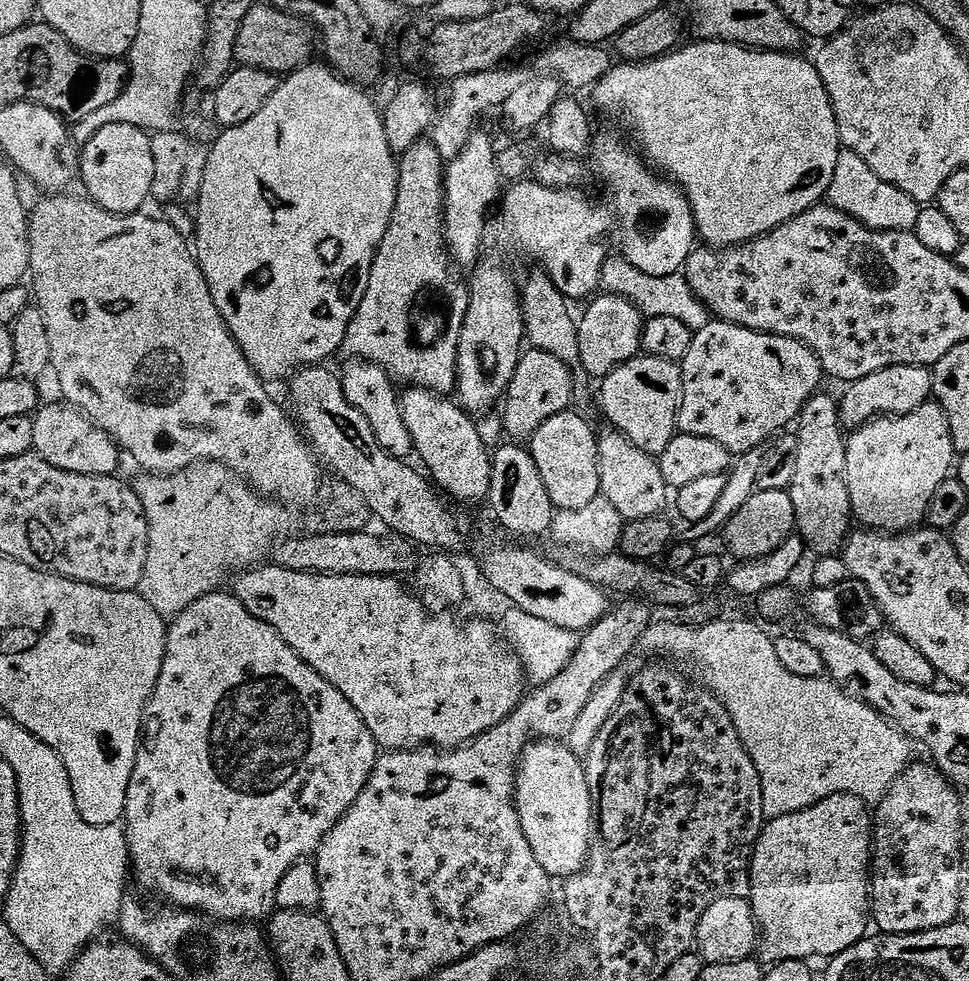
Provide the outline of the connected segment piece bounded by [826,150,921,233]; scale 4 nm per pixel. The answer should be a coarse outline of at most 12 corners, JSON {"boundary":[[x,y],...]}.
{"boundary":[[841,151],[827,203],[873,232],[911,233],[921,205]]}

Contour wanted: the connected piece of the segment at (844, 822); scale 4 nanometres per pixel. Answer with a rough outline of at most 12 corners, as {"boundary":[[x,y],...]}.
{"boundary":[[831,796],[765,823],[750,857],[758,952],[865,939],[874,820]]}

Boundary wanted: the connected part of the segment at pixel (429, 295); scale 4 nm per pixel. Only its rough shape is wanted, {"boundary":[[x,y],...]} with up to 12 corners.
{"boundary":[[404,153],[343,351],[448,394],[470,292],[442,243],[446,161]]}

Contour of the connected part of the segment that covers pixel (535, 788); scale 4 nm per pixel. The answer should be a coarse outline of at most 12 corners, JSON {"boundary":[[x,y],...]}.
{"boundary":[[533,742],[514,803],[549,877],[585,867],[594,792],[564,742]]}

